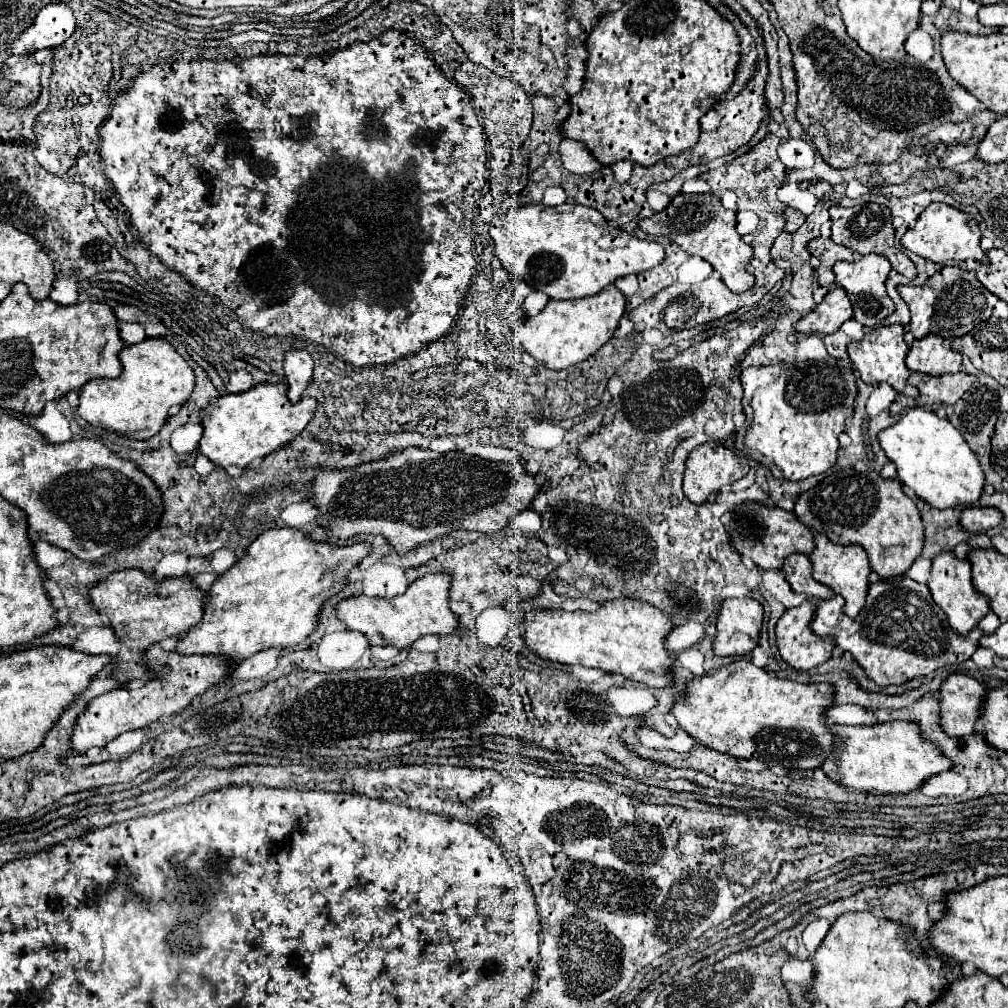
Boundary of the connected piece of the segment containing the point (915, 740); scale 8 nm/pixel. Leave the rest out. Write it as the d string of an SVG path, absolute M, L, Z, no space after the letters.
M884 722L876 726L840 726L834 724L832 734L836 736L836 748L832 756L822 764L822 770L838 784L854 790L876 790L880 794L908 794L918 790L928 778L950 770L954 764L948 760L940 746L926 740L914 722Z

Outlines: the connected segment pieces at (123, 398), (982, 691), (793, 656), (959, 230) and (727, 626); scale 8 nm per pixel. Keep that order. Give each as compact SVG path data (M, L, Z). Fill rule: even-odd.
M146 338L144 342L138 342L134 346L126 346L120 352L120 360L122 360L124 370L118 378L90 380L86 386L82 386L78 414L84 420L88 420L92 426L100 426L104 430L118 432L118 434L124 434L134 440L148 440L148 438L156 436L160 432L160 428L164 426L170 406L184 404L190 398L190 394L196 386L196 376L194 376L192 368L188 366L188 362L164 338Z
M952 674L942 684L942 730L948 736L970 736L974 722L982 716L982 704L988 688L982 680L966 674Z
M804 600L800 606L786 610L776 624L776 646L780 656L798 670L824 664L830 660L832 648L836 646L834 638L822 638L812 632L810 622L814 620L814 608L810 600Z
M932 202L924 208L924 212L918 216L916 224L902 236L900 244L926 258L926 260L932 260L936 264L942 264L946 260L954 260L954 262L962 262L962 260L982 260L984 258L984 252L980 248L980 228L978 228L978 222L966 214L966 212L960 212L948 204L942 204L942 202Z
M726 598L718 616L716 656L748 656L760 640L764 608L754 598Z

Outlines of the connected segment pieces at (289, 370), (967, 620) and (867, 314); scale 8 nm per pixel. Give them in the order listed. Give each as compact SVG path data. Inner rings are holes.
M290 350L284 356L284 374L288 380L288 398L292 402L298 402L302 396L302 390L308 386L312 378L314 360L306 350Z
M940 552L934 560L932 560L932 570L930 570L930 578L928 578L928 588L932 592L934 602L942 608L942 612L948 616L950 626L954 628L954 632L958 634L968 634L988 612L990 606L986 604L986 600L982 600L982 596L978 596L974 592L974 586L970 584L970 562L968 560L958 560L954 556L954 552Z
M866 254L866 256L856 258L854 262L836 262L834 264L836 282L846 290L846 294L852 302L854 320L858 320L866 328L876 326L880 320L884 320L886 316L890 316L894 312L894 302L886 294L888 272L890 272L890 262L878 254Z

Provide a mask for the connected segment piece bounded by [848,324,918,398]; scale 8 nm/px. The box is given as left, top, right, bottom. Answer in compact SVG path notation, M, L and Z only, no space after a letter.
M894 324L894 326L882 326L882 328L874 328L872 332L868 332L860 342L850 342L848 344L848 356L850 362L854 364L854 368L860 372L862 382L866 384L874 384L874 382L888 382L896 392L906 394L910 398L918 396L918 388L910 386L906 380L910 376L910 370L904 364L908 346L904 342L904 330L902 326Z

